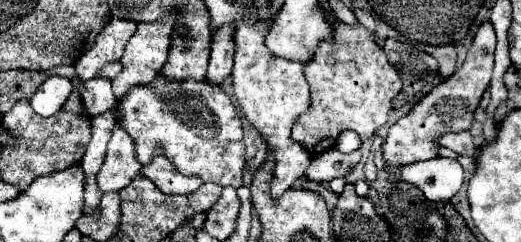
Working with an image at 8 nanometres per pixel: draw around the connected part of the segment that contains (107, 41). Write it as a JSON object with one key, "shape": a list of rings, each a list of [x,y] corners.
{"shape":[[[112,19],[96,37],[96,43],[76,63],[76,75],[82,81],[94,79],[108,63],[120,61],[130,35],[136,31],[136,23],[130,19]]]}

